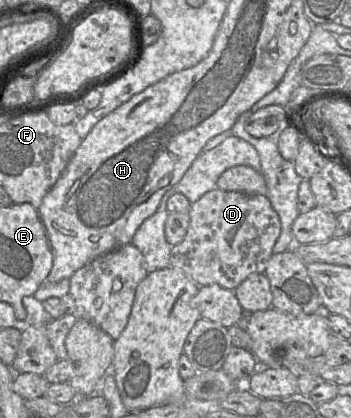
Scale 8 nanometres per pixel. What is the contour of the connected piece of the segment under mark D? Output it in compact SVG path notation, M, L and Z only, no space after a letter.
M214 188L191 204L189 214L190 224L184 240L171 249L171 267L181 269L199 286L218 284L234 293L251 274L265 272L281 232L279 216L266 195L247 195Z

